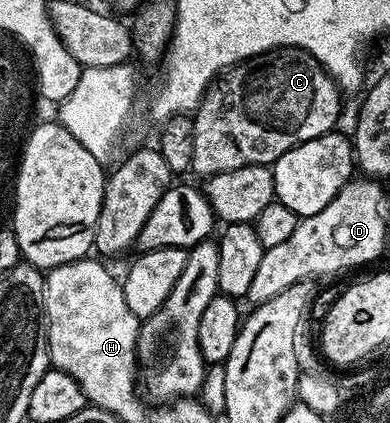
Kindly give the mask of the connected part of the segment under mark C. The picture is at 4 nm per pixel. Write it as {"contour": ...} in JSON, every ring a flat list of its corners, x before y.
{"contour":[[281,46,278,50,270,50,266,54,257,54,255,58,247,58,244,62,238,62,228,70,223,70,210,87,202,93,202,99,198,109,193,111,194,120,194,139,192,140,192,164,190,170,198,173,202,180,211,178,213,174,220,172,232,172,241,166,270,166,284,152,288,152,293,146,304,144,308,140,316,140,316,136,324,136,335,129,338,122,338,113,342,110,342,98,337,84,334,83,334,77,324,69,321,62,316,61,306,50,298,50,295,46]]}

